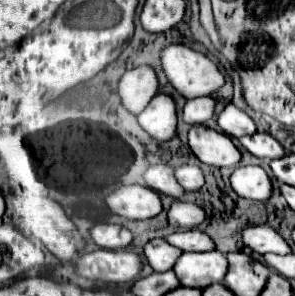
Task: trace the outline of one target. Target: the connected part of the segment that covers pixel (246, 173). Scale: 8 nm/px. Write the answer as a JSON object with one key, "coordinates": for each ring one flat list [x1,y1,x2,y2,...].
{"coordinates":[[239,166,231,176,231,186,241,198,269,200,271,180,261,166]]}

